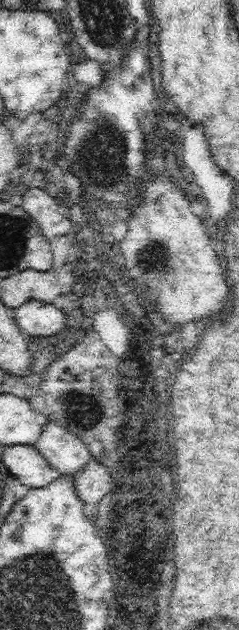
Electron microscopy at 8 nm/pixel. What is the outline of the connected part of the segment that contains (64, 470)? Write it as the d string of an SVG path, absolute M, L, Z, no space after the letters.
M54 420L44 422L41 431L33 445L61 475L74 475L87 466L92 454L81 438Z

